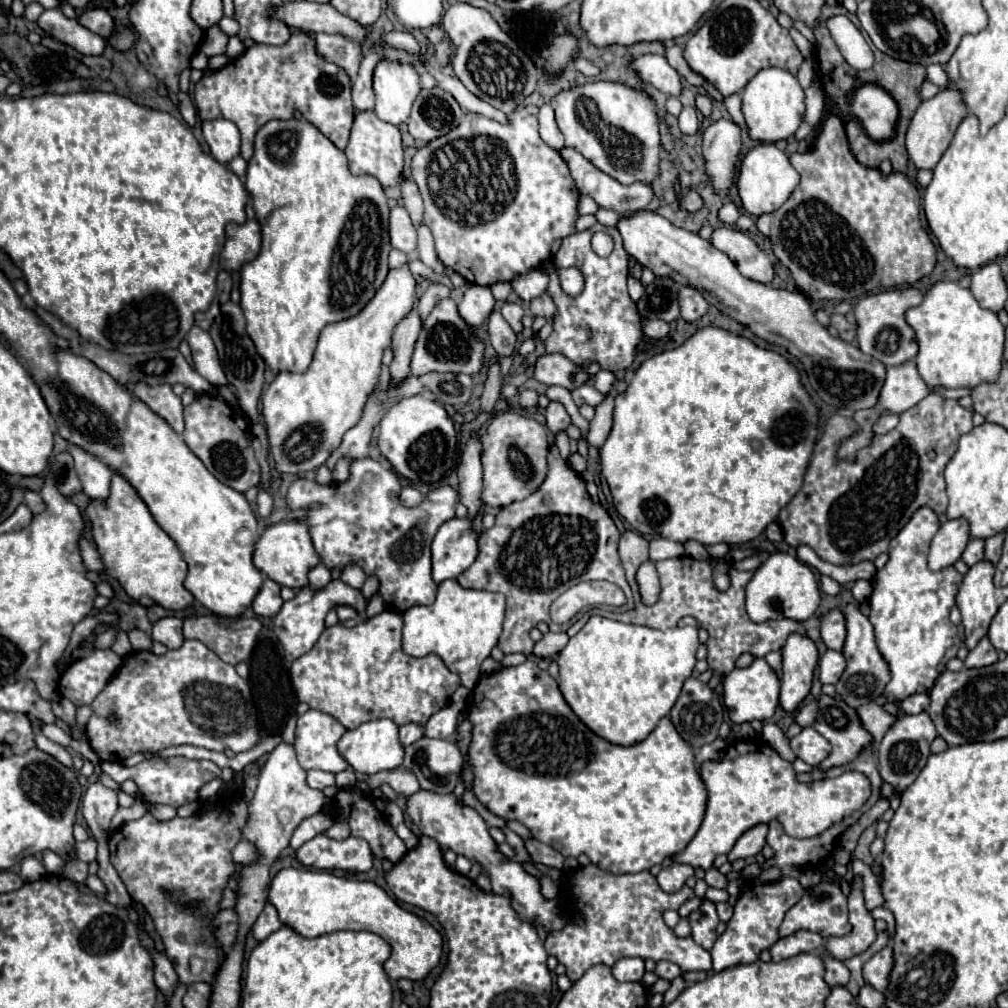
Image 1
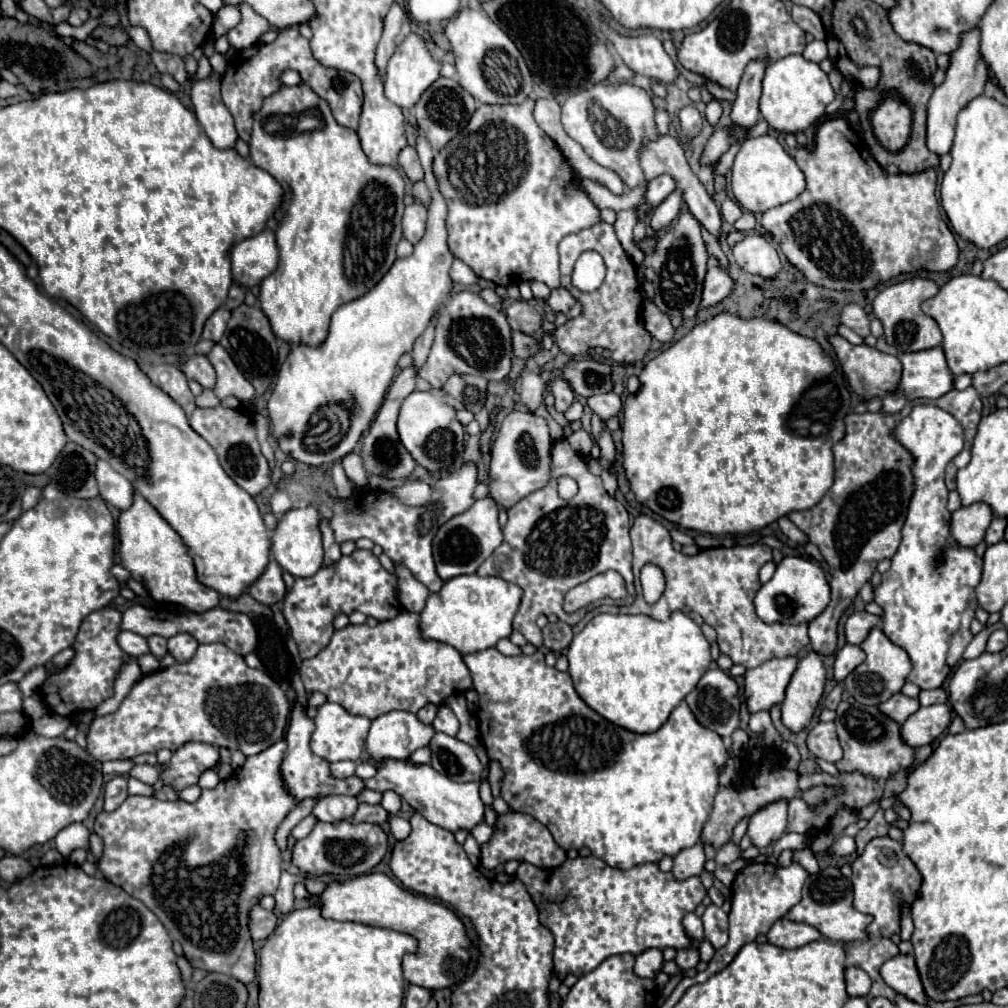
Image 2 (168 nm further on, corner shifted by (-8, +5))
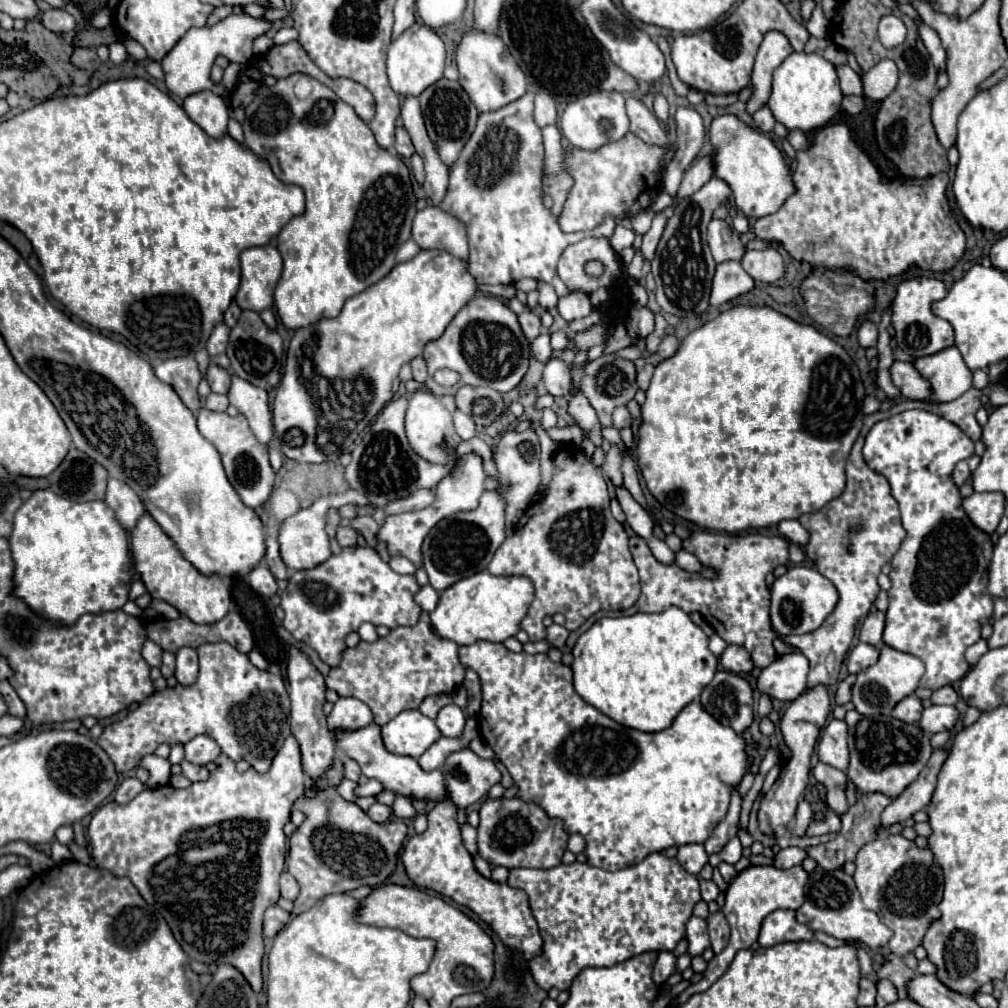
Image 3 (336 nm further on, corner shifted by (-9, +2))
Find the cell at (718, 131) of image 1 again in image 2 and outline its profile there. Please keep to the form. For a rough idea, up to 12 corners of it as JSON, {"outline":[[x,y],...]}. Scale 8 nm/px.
{"outline":[[751,60],[733,102],[733,124],[755,126],[765,66]]}

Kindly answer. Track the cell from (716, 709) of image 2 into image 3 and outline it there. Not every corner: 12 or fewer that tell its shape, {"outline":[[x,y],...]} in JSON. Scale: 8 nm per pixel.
{"outline":[[718,671],[700,705],[742,733],[752,723],[752,687]]}

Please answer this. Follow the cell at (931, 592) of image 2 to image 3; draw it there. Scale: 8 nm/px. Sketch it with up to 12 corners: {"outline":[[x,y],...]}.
{"outline":[[914,409],[862,453],[908,533],[884,643],[936,691],[992,617],[992,541],[962,511],[974,443]]}

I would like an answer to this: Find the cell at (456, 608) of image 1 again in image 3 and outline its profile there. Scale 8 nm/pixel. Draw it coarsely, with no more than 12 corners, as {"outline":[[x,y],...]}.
{"outline":[[488,571],[440,593],[434,631],[502,643],[534,597],[526,577]]}

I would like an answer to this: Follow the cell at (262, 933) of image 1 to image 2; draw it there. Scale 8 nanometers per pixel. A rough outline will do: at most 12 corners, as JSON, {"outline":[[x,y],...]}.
{"outline":[[281,874],[275,892],[277,912],[293,910],[293,886],[297,876]]}

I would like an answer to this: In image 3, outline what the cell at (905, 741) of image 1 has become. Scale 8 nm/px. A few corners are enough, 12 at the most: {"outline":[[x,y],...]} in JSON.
{"outline":[[930,705],[920,717],[928,735],[952,729],[958,711],[952,705]]}

